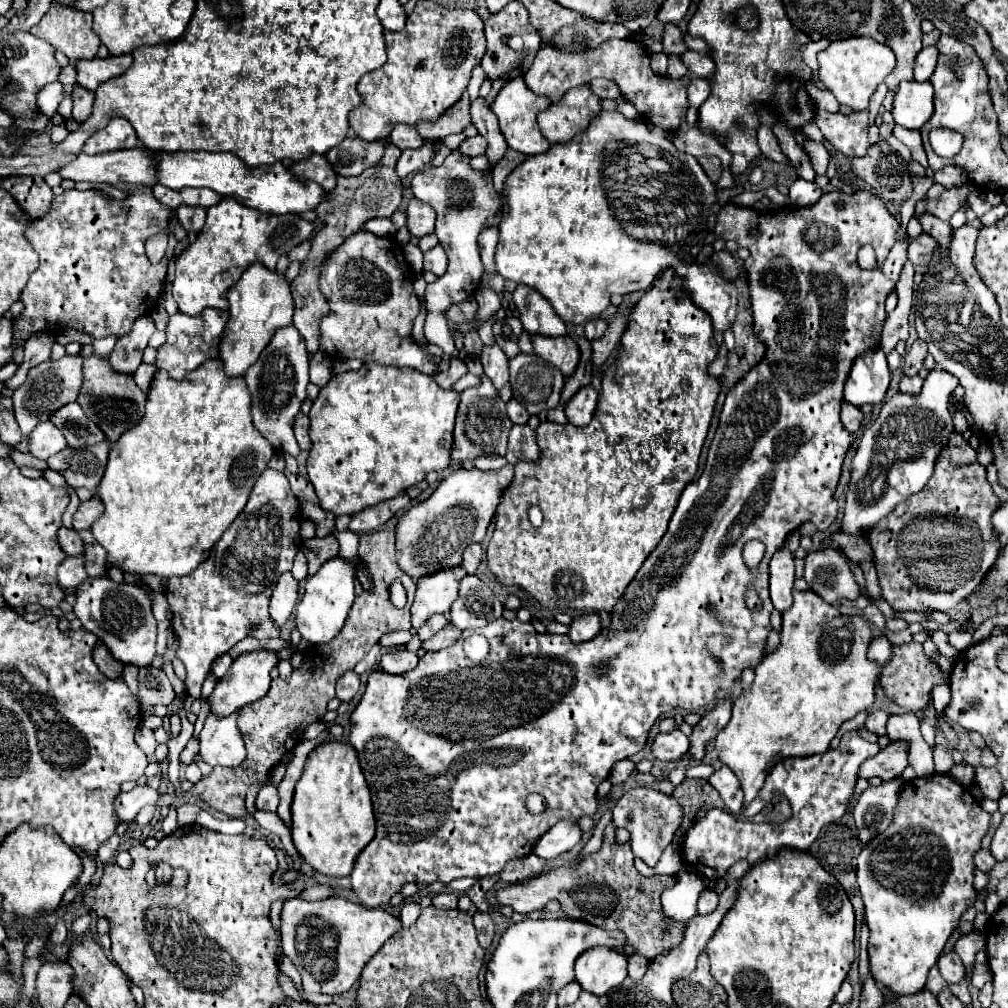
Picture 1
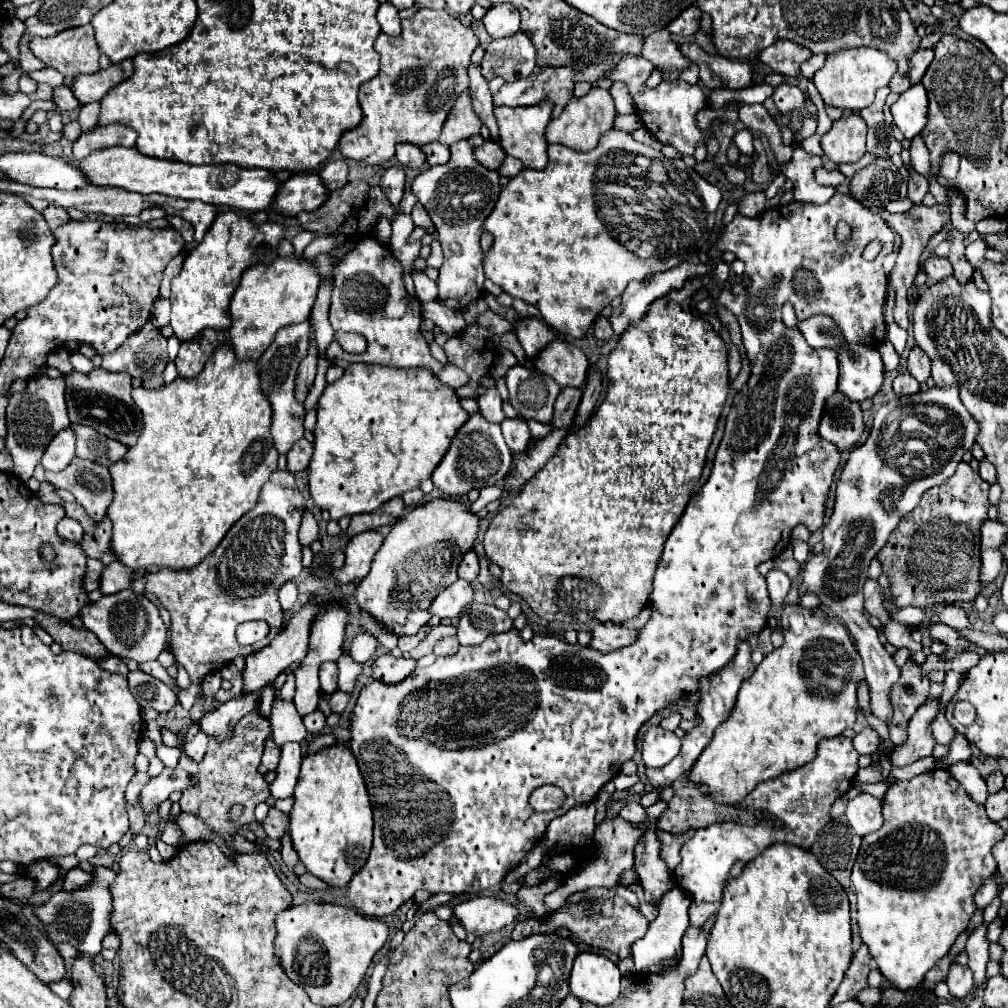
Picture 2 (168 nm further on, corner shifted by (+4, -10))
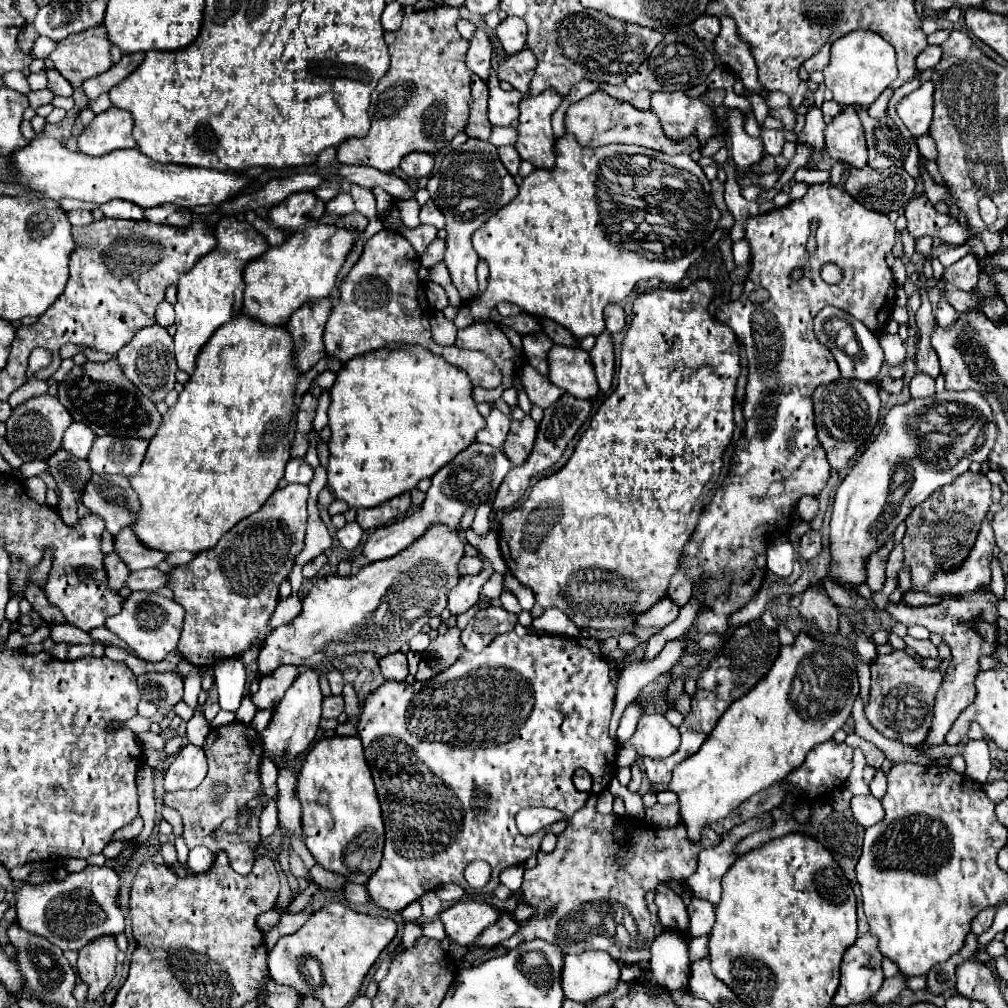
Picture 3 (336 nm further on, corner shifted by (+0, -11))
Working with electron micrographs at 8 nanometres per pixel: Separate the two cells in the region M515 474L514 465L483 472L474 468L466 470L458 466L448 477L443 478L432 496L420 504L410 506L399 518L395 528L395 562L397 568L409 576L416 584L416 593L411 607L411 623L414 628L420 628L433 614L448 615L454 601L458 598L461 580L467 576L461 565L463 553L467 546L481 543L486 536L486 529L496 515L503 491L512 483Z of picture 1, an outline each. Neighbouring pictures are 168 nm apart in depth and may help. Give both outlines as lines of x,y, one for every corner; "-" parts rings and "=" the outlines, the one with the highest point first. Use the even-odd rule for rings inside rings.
514,465
487,472
476,467
466,470
458,466
452,474
443,478
430,498
408,507
399,518
395,526
397,568
417,584
424,576
435,575
444,568
461,566
467,546
484,540
503,491
510,487
514,474
=
444,568
435,575
424,576
416,584
416,593
411,607
411,623
420,628
433,614
448,615
458,598
461,580
467,576
465,568

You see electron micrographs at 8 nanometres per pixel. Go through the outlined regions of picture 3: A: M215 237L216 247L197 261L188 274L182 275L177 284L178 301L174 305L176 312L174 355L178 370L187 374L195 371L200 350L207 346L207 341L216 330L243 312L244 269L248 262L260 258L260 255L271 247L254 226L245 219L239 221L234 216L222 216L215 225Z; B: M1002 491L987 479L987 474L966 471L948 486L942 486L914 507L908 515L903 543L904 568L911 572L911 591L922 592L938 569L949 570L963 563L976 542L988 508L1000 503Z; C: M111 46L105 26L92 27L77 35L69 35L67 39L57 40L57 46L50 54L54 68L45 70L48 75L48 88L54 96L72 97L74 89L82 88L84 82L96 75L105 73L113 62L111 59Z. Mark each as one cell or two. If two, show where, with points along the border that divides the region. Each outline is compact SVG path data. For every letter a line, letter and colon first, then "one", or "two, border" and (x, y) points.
A: one
B: one
C: two, border (54, 68), (64, 78), (74, 88)

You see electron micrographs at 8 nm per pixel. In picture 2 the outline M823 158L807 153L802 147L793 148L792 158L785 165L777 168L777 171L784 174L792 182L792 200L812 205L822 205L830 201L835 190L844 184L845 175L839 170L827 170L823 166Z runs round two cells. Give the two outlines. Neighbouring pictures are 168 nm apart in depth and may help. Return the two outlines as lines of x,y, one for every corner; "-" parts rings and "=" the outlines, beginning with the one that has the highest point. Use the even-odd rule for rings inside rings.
802,147
793,148
792,158
777,168
792,182
792,200
812,205
830,201
837,192
834,188
820,186
815,181
815,169
823,166
823,158
807,153
=
825,167
815,169
815,181
824,187
838,188
844,184
845,175
839,170
827,170

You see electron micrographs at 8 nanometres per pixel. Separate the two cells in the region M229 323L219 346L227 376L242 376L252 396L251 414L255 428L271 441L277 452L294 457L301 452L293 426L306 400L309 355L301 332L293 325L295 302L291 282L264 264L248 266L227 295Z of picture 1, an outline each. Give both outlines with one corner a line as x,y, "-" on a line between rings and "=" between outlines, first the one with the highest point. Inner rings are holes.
255,263
248,266
240,280
230,288
227,298
229,323
220,341
219,357
223,361
227,376
244,377
248,368
258,360
260,353
268,346
276,330
292,325
295,302
291,282
276,270
269,270
264,264
=
288,325
276,330
258,360
244,374
252,396
251,414
255,428
266,440
271,441
277,452
294,457
301,452
293,426
301,413
300,406
307,397
306,386
310,382
308,360
309,355
301,332
293,325

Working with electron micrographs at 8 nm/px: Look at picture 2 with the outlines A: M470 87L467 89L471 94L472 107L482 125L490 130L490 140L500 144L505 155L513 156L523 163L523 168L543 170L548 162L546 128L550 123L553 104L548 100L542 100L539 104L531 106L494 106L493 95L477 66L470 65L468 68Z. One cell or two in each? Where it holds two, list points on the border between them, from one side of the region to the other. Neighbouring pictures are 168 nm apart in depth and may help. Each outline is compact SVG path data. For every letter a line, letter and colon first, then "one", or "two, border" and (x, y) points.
A: two, border (495, 106), (492, 110), (497, 124), (499, 142)

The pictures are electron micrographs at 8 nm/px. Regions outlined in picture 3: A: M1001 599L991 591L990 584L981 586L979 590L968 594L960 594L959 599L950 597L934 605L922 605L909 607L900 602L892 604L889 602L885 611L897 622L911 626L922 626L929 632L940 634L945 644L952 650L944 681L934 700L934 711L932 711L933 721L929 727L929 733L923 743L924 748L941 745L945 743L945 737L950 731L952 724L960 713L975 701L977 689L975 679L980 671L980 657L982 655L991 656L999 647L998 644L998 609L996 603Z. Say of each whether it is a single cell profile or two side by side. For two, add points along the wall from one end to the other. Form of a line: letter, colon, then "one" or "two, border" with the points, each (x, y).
A: one

